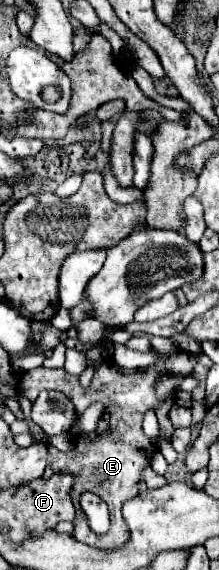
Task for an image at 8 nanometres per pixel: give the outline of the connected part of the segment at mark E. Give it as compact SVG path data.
M174 351L174 353L168 355L168 361L158 361L156 365L150 365L148 369L136 369L136 371L112 371L112 367L110 367L110 365L106 367L104 361L102 361L102 365L98 365L98 371L96 371L94 377L100 377L104 385L102 385L102 387L90 385L90 389L82 389L80 383L78 383L78 377L68 375L64 369L36 367L36 369L24 371L24 373L20 375L20 393L26 395L30 401L34 401L40 391L44 391L44 389L50 391L50 389L52 389L52 391L62 391L62 393L76 405L78 415L80 415L92 401L110 401L110 403L116 405L114 411L112 411L112 409L106 409L104 415L100 417L98 429L94 431L94 435L98 435L96 441L76 443L76 447L74 447L72 451L68 451L68 453L48 453L48 465L46 465L44 477L50 477L50 475L54 475L56 471L68 471L68 473L72 473L72 475L76 477L74 489L72 489L72 497L80 497L82 491L90 491L90 493L96 493L96 495L108 505L108 509L110 509L110 523L112 523L112 525L110 525L110 531L104 533L104 535L98 535L98 533L92 533L92 529L88 529L88 519L84 517L84 511L80 509L80 503L74 503L74 505L76 505L76 519L74 519L74 533L72 533L72 537L76 537L78 541L82 541L82 543L86 543L86 545L90 545L90 547L96 547L96 549L114 549L114 547L120 547L120 545L126 545L126 543L128 543L128 525L126 525L126 521L124 521L124 517L122 517L122 505L124 505L122 497L124 497L124 493L132 493L132 491L126 491L126 489L130 489L130 483L138 483L138 475L142 473L142 469L144 469L146 465L150 465L152 455L158 451L158 445L160 445L160 437L158 437L158 439L148 439L148 437L142 433L142 417L144 417L144 413L146 413L148 409L156 409L156 415L158 415L158 421L160 421L160 429L166 431L168 437L172 435L172 423L170 423L170 419L168 419L168 411L170 411L170 407L174 405L174 399L168 399L168 401L164 401L164 403L158 401L158 397L156 397L156 393L154 393L154 379L156 379L156 375L158 375L160 371L164 371L164 369L166 369L166 371L172 371L172 373L192 373L194 363L196 363L194 355L188 355L188 353L184 353L184 351Z

